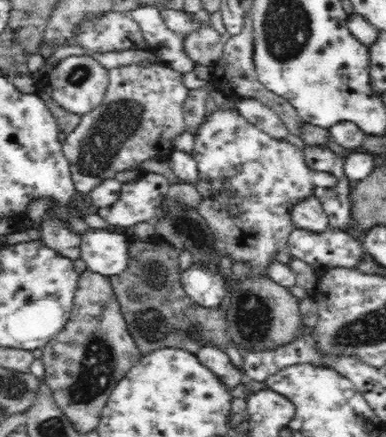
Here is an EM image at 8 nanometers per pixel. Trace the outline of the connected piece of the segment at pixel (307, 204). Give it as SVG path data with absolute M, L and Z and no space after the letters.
M312 195L290 207L291 220L296 229L310 231L326 231L329 228L329 220L323 206Z

